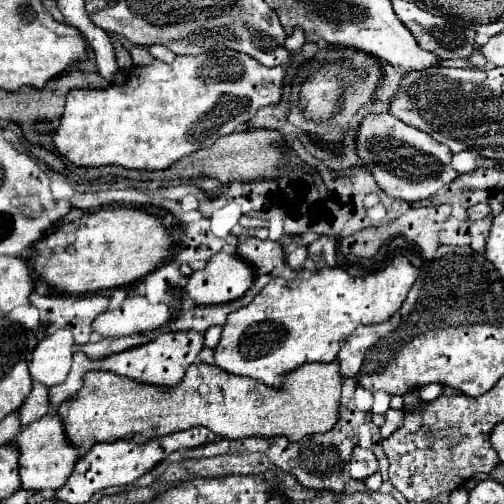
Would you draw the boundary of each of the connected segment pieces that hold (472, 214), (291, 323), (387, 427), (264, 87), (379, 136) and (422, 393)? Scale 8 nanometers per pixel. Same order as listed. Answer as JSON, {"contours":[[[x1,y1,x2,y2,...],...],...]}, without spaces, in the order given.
{"contours":[[[477,203,467,211,469,219,485,219,485,217,493,217,493,209,489,203]],[[397,255,385,269,365,277,351,277,339,267,321,267,307,279,291,281,291,287,285,287,273,279,247,307,227,315,221,341,215,347,213,363,231,375,251,377,265,385,271,383,271,387,283,387,283,377,297,367,305,363,331,363,337,357,343,341,359,325,381,323,395,315,403,305,409,289,413,287,417,275,419,271,403,255]],[[389,409,385,413,385,423,381,427,381,435,387,439,393,435,393,431,397,431,399,427,403,425,403,411,397,411,397,409]],[[225,49,225,51,211,51,211,53,203,53,197,57,183,57,177,55,173,63,163,63,163,61,153,61,151,65,145,67,129,67,129,69,119,69,113,77,113,83,107,89,71,89,67,93,65,99,65,113,63,119,59,123,59,129,55,133,55,145,59,149,61,155,65,155,73,165,77,167,101,167,101,165,121,165,121,167,129,167,129,169,167,169,171,167,175,161,191,155,193,151,199,151,203,147,211,147,219,137,235,133,235,131,245,131,247,129,247,121,261,109,267,105,275,105,281,101,281,91,283,91,283,77,285,77,285,69,283,67,265,67,259,61,251,59,245,53,235,53,233,49]],[[367,115,357,135,359,157,377,179,379,187,403,201,419,201,437,193,443,185,455,181,459,173,451,167,451,151,447,145,431,139,431,135,399,121,393,115]],[[431,383,431,385,425,385,425,387,419,389,419,397,421,397,423,401,433,401,433,399,437,399,441,393,443,393,443,387,437,385,437,383]]]}

